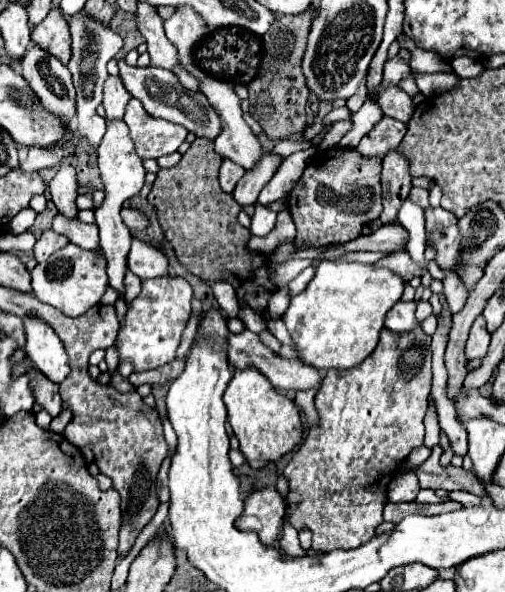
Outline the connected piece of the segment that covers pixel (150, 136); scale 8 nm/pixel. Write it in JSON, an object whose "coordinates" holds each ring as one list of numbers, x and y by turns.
{"coordinates":[[136,98,128,102,124,122,130,128,130,138,134,140,136,154,142,156,142,160,156,160,164,154,176,152,188,134,184,126,172,124,162,118,152,118]]}

